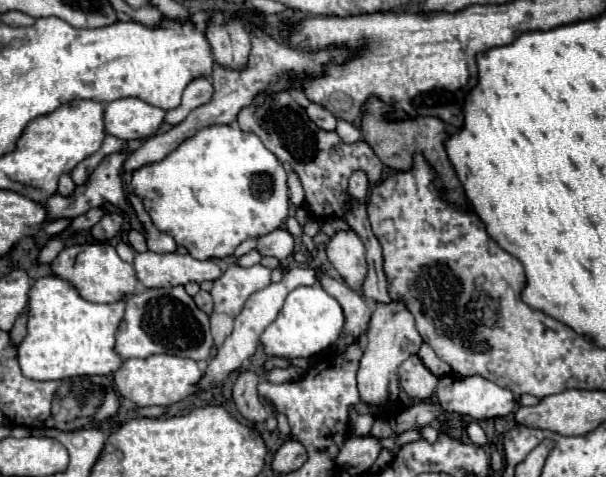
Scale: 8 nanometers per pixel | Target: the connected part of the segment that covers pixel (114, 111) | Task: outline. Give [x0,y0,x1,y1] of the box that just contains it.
[104,97,164,141]

